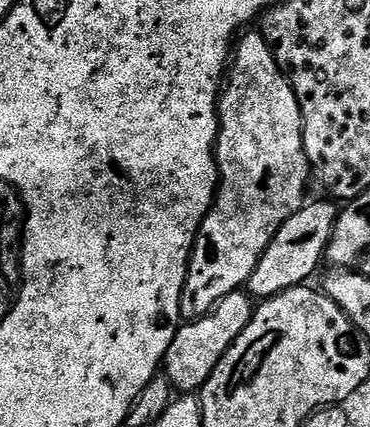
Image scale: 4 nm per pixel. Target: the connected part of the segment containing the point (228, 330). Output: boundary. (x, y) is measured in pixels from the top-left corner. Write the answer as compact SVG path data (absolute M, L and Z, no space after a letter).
M240 290L221 298L221 302L209 314L196 320L180 323L177 334L163 359L163 368L172 389L179 394L195 394L205 386L209 374L217 370L217 362L229 350L229 346L249 326L253 300L246 291Z

